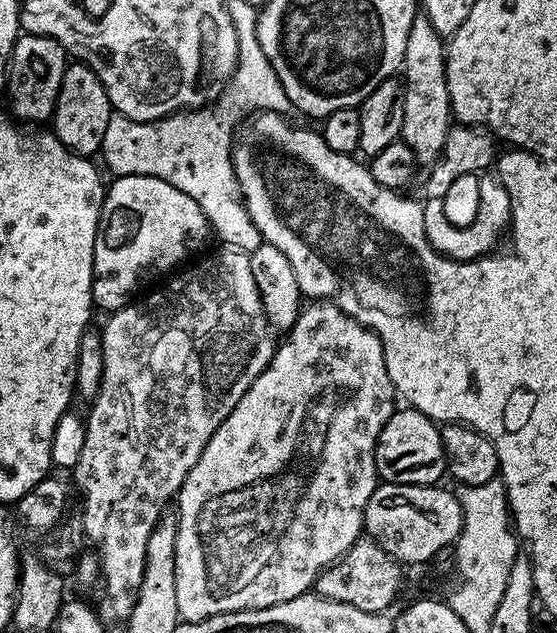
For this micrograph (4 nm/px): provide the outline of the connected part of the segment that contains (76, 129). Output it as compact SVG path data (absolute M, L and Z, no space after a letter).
M69 63L64 79L61 80L52 119L52 132L60 142L74 154L79 154L82 157L91 157L99 153L105 129L108 128L108 120L113 113L114 109L108 100L107 92L90 66L87 66L86 63Z

